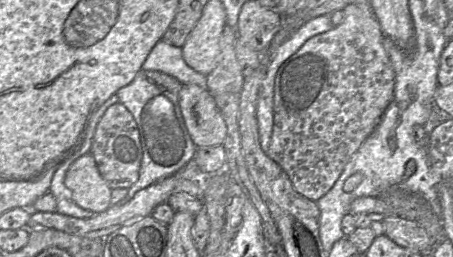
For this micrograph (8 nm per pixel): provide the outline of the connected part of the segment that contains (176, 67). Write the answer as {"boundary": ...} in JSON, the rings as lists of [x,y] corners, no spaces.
{"boundary":[[[160,40],[142,65],[142,70],[158,71],[176,78],[182,85],[194,84],[207,89],[205,75],[192,69],[184,60],[182,48]]]}

